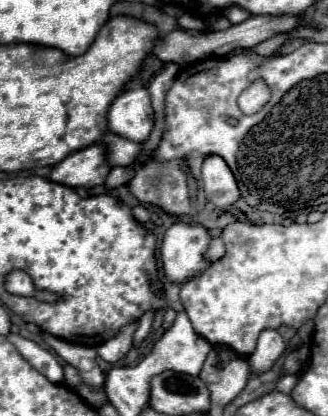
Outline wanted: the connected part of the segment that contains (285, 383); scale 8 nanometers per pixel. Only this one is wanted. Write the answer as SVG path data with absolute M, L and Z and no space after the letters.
M285 374L276 385L276 390L289 394L299 379L298 375Z

